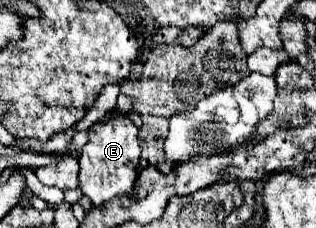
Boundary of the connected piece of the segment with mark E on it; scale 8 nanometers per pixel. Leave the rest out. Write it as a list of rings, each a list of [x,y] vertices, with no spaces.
[[[124,116],[112,118],[106,124],[94,124],[88,142],[80,150],[80,190],[92,200],[96,208],[104,206],[106,200],[116,196],[134,196],[138,182],[140,164],[140,142],[138,128]]]

